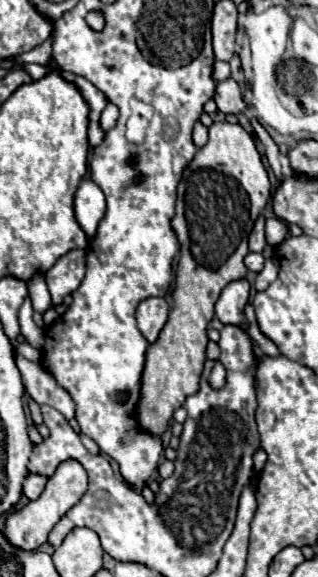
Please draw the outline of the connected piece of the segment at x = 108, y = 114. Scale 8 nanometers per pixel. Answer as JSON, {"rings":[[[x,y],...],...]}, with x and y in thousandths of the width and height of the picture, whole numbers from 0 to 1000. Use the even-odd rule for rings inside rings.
{"rings":[[[343,177],[343,180],[330,184],[330,191],[318,194],[311,215],[318,215],[318,222],[336,229],[336,225],[349,225],[349,222],[362,218],[368,205],[374,205],[374,191],[368,191],[368,184],[362,184],[362,180],[349,180],[349,177]]]}

